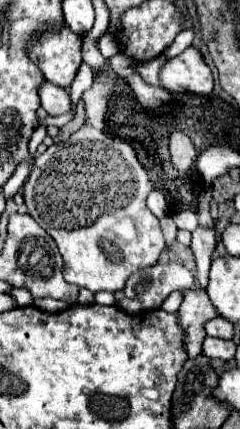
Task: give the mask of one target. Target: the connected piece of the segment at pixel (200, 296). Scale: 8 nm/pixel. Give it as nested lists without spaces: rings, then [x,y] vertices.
[[[191,289],[183,293],[183,303],[179,307],[179,325],[185,331],[183,347],[189,359],[201,355],[201,343],[205,339],[205,323],[217,317],[207,293],[203,289]]]

